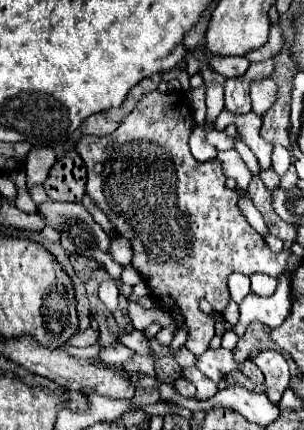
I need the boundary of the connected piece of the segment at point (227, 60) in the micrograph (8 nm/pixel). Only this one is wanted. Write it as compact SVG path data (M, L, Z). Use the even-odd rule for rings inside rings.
M220 57L220 61L212 61L212 71L216 73L236 73L244 75L250 67L250 61L246 57Z

